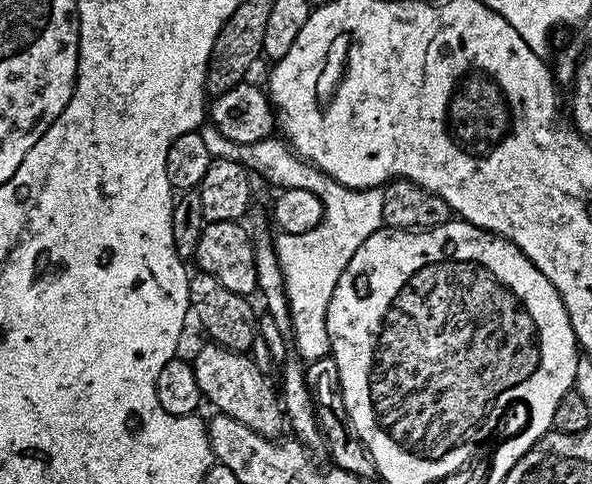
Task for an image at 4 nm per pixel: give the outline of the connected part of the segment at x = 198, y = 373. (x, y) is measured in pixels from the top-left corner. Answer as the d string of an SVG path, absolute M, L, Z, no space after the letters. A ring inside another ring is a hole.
M208 346L191 359L195 381L199 381L202 396L208 402L210 399L220 414L231 416L235 421L247 425L247 429L268 439L280 436L280 431L286 430L287 420L278 388L269 384L270 376L261 373L248 354L229 351L226 347Z

